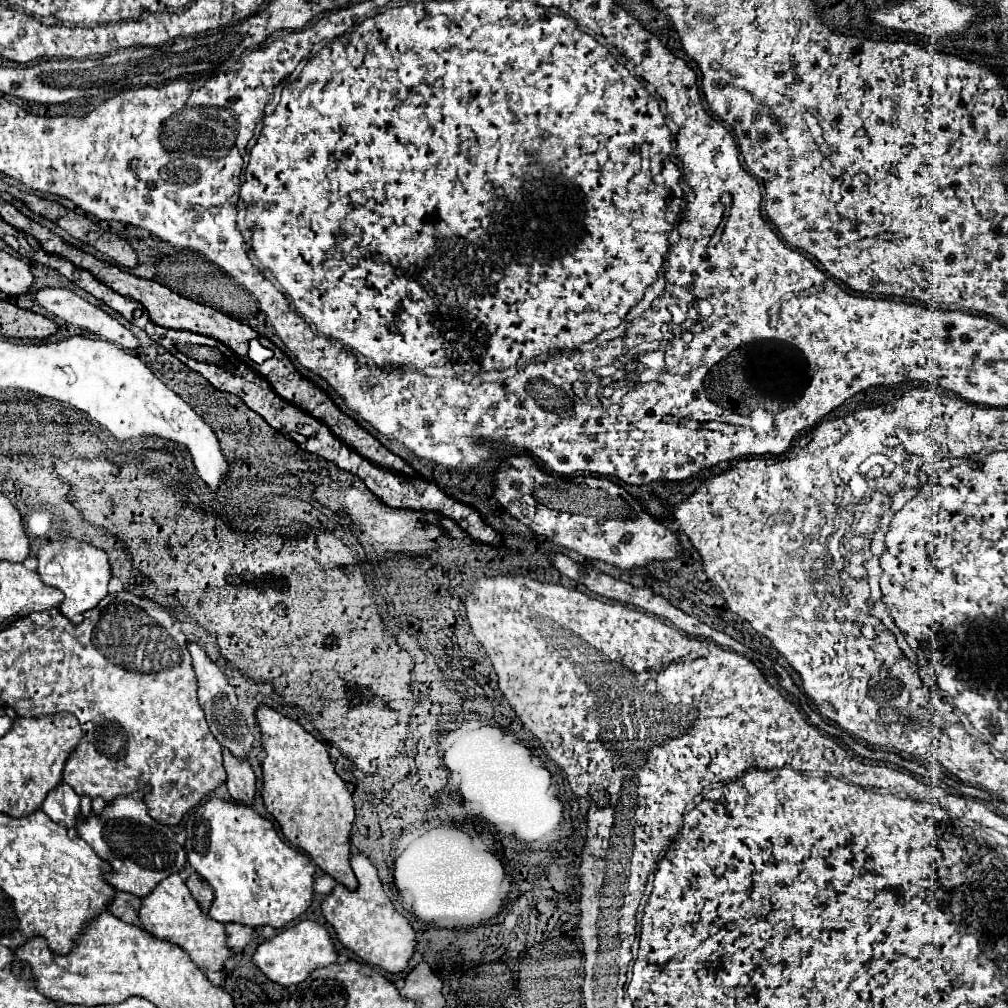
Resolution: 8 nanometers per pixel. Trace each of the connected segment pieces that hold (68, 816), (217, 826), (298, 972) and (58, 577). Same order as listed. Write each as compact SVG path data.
M61 783L61 787L53 789L47 795L47 799L43 803L43 811L53 821L61 821L61 823L65 823L67 829L71 829L77 823L75 819L79 815L79 797L67 783Z
M207 799L189 811L185 829L187 861L215 891L209 909L211 919L219 923L241 923L249 927L271 925L281 929L313 903L313 861L287 845L275 825L251 807L223 799Z
M301 921L293 927L287 927L283 931L279 931L279 935L275 935L273 939L261 943L257 947L257 953L253 955L255 965L275 983L289 987L289 985L299 985L303 983L313 969L331 965L337 961L337 949L329 937L329 931L315 923L315 921Z
M65 539L65 541L55 541L39 549L37 553L39 567L37 573L41 581L45 581L49 587L57 587L59 591L65 593L65 601L61 603L59 611L73 623L81 623L83 613L91 611L93 607L99 605L105 595L109 595L107 585L111 581L111 569L105 551L77 539Z

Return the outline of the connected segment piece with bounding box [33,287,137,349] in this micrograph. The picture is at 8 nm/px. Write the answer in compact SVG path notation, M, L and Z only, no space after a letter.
M53 287L39 289L33 293L33 303L41 305L55 317L85 331L91 331L101 339L111 341L123 349L137 347L137 337L129 329L125 329L109 313L101 311L99 307L91 305L89 301L81 299L69 289L53 289Z

